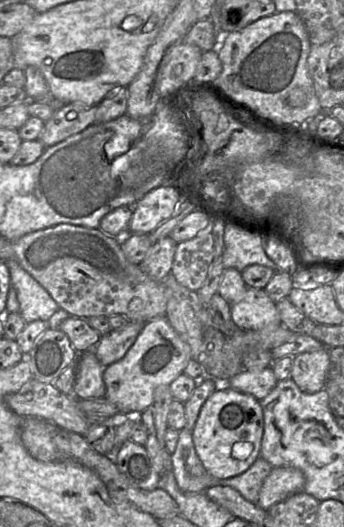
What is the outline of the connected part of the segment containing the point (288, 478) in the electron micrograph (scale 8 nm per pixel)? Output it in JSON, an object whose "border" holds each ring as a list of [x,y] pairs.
{"border":[[[292,467],[272,468],[262,484],[256,504],[268,511],[289,496],[303,492],[304,484],[305,477],[301,470]]]}

